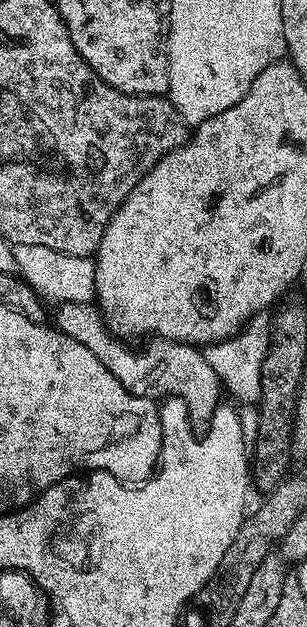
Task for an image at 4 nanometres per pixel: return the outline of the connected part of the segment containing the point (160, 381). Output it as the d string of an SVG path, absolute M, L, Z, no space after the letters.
M90 302L58 303L53 319L55 329L65 336L73 336L77 344L85 344L119 383L130 392L142 398L162 400L164 398L179 398L187 409L192 423L206 424L211 421L216 408L221 404L221 383L217 372L209 368L209 360L205 360L202 349L190 346L188 342L174 342L168 338L148 337L142 343L140 350L134 350L134 345L128 344L112 334L104 324L98 305Z

